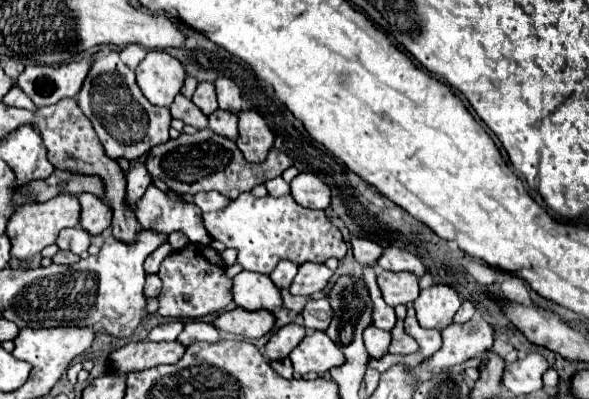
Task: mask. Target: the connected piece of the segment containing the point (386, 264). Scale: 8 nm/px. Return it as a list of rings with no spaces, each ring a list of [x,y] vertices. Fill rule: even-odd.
[[[387,248],[383,252],[383,256],[379,258],[377,264],[383,270],[391,270],[391,272],[403,272],[403,270],[407,270],[407,272],[415,272],[419,278],[425,276],[423,262],[415,254],[411,254],[407,250],[401,250],[401,248]]]

